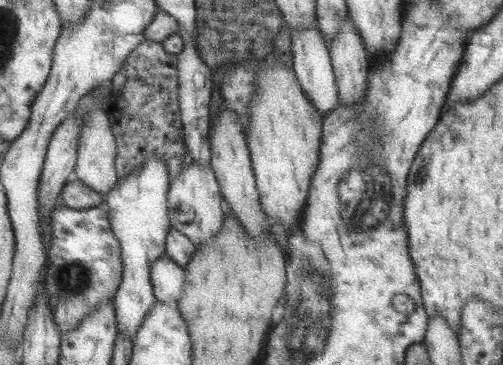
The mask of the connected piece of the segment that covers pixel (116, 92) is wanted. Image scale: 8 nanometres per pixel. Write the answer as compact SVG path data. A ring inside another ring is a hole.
M145 39L110 81L108 112L114 117L110 127L118 147L115 166L120 179L147 159L159 157L168 165L173 157L186 155L185 139L181 138L178 64L177 55L167 52L161 43Z

